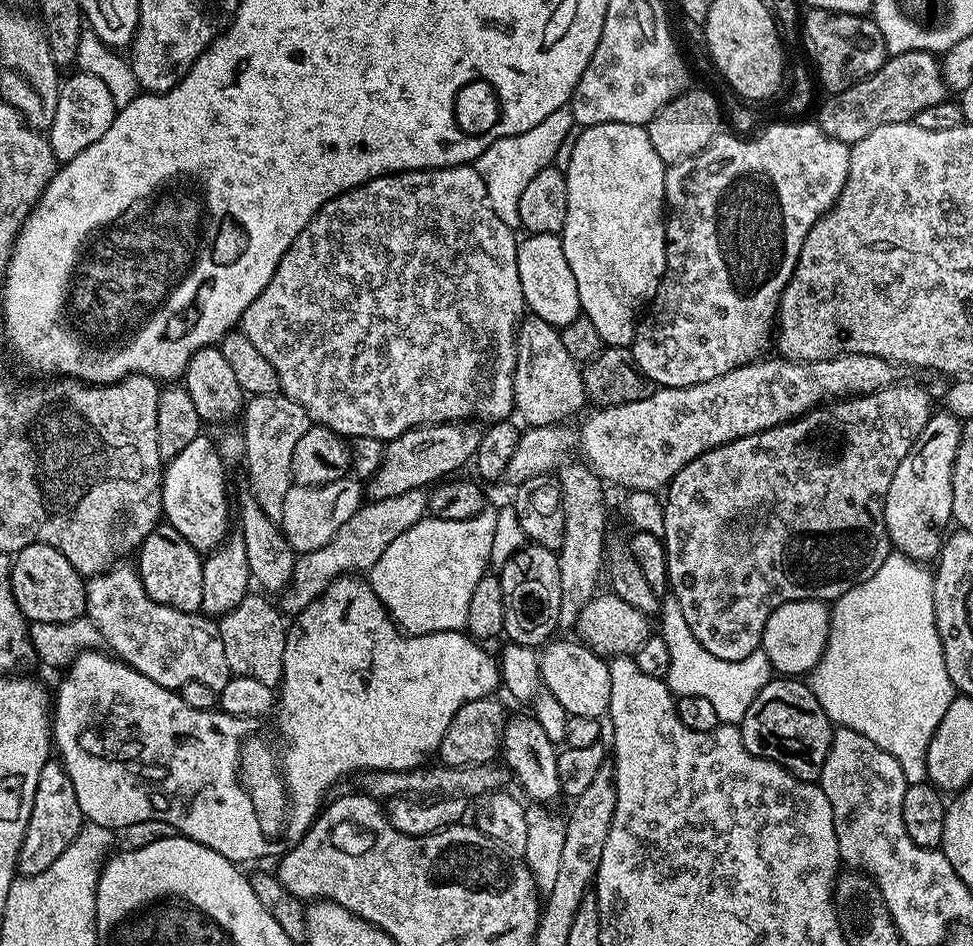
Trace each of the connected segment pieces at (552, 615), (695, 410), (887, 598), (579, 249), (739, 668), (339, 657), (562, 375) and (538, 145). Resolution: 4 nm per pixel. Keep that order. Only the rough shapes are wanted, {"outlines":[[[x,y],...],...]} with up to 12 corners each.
{"outlines":[[[531,542],[498,568],[503,635],[539,649],[559,622],[559,558]],[[754,360],[580,428],[593,474],[655,493],[726,442],[889,387],[892,361]],[[893,551],[830,608],[806,682],[927,779],[956,697],[934,576]],[[647,127],[581,131],[566,262],[626,348],[666,270],[666,165]],[[678,598],[660,601],[673,696],[698,694],[739,725],[760,693],[761,653],[714,658]],[[339,576],[288,624],[300,805],[411,770],[498,660]],[[528,314],[516,330],[514,412],[563,425],[583,404],[581,365]],[[554,110],[475,160],[494,214],[520,228],[526,185],[555,165],[573,123]]]}

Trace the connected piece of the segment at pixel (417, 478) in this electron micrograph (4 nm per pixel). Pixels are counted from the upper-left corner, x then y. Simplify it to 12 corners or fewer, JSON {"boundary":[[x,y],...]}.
{"boundary":[[476,422],[423,424],[384,445],[368,500],[427,489],[475,457]]}

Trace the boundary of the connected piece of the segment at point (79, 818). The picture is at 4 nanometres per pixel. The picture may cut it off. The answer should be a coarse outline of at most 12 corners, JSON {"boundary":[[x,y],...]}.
{"boundary":[[63,763],[44,764],[19,875],[42,874],[85,823]]}

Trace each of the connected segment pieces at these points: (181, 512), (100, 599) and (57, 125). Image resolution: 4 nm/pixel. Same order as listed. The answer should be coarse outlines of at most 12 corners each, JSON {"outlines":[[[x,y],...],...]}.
{"outlines":[[[198,435],[163,465],[162,516],[197,552],[230,535],[228,476]],[[120,562],[87,581],[89,620],[160,688],[230,678],[220,625],[154,602]],[[79,70],[61,83],[46,130],[67,162],[110,130],[118,111],[105,82]]]}

